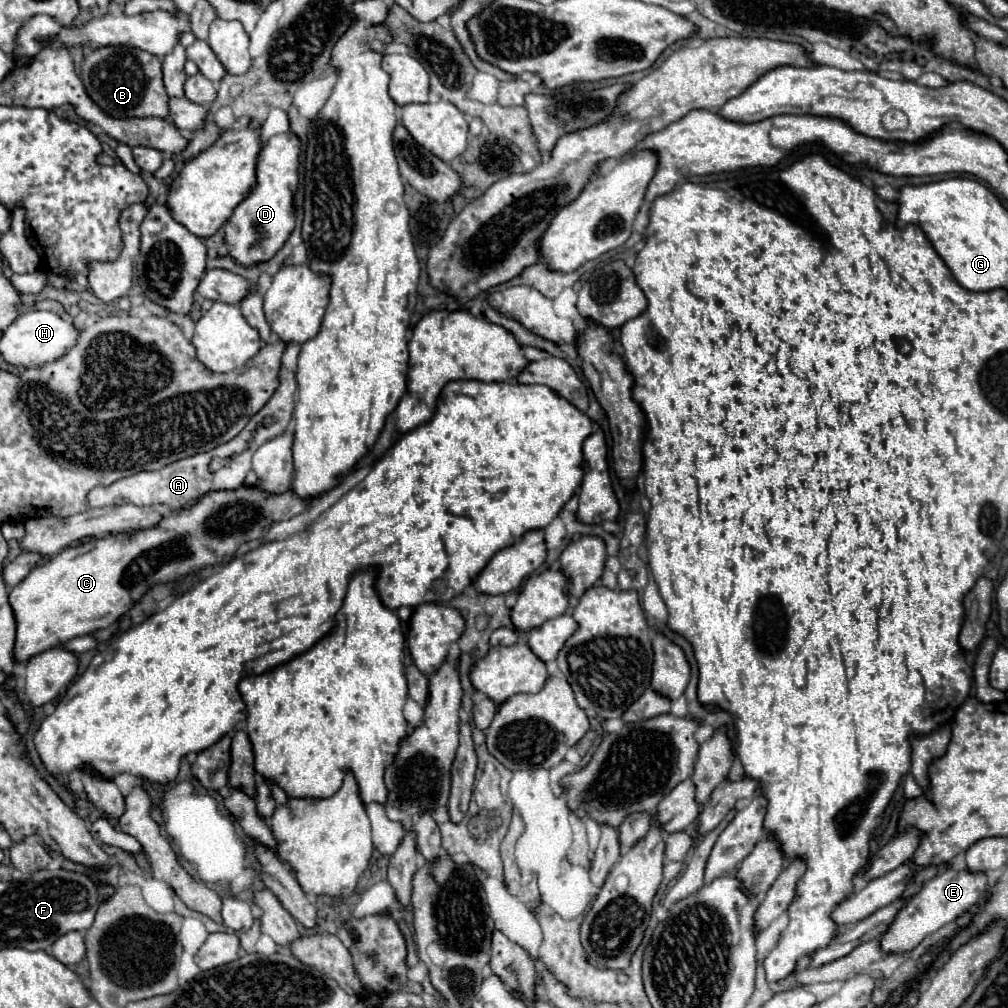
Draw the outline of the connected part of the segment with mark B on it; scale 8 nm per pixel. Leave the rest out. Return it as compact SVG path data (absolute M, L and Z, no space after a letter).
M106 46L86 54L82 82L88 96L114 118L168 118L168 94L162 82L160 58L128 46Z

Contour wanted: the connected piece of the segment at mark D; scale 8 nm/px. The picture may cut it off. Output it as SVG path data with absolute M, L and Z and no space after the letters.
M284 132L272 136L260 156L258 156L258 182L250 196L240 202L224 224L226 244L230 256L244 264L254 266L258 262L270 260L294 230L294 192L298 188L298 158L300 158L300 138L294 132Z

